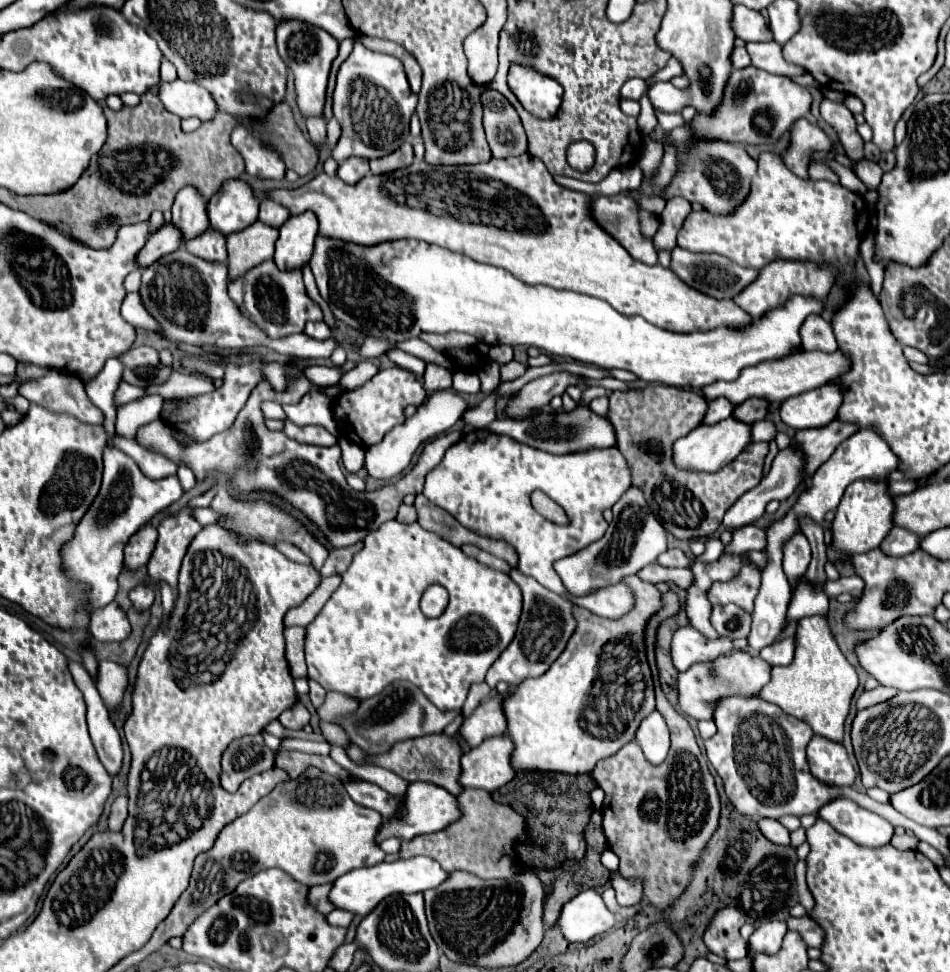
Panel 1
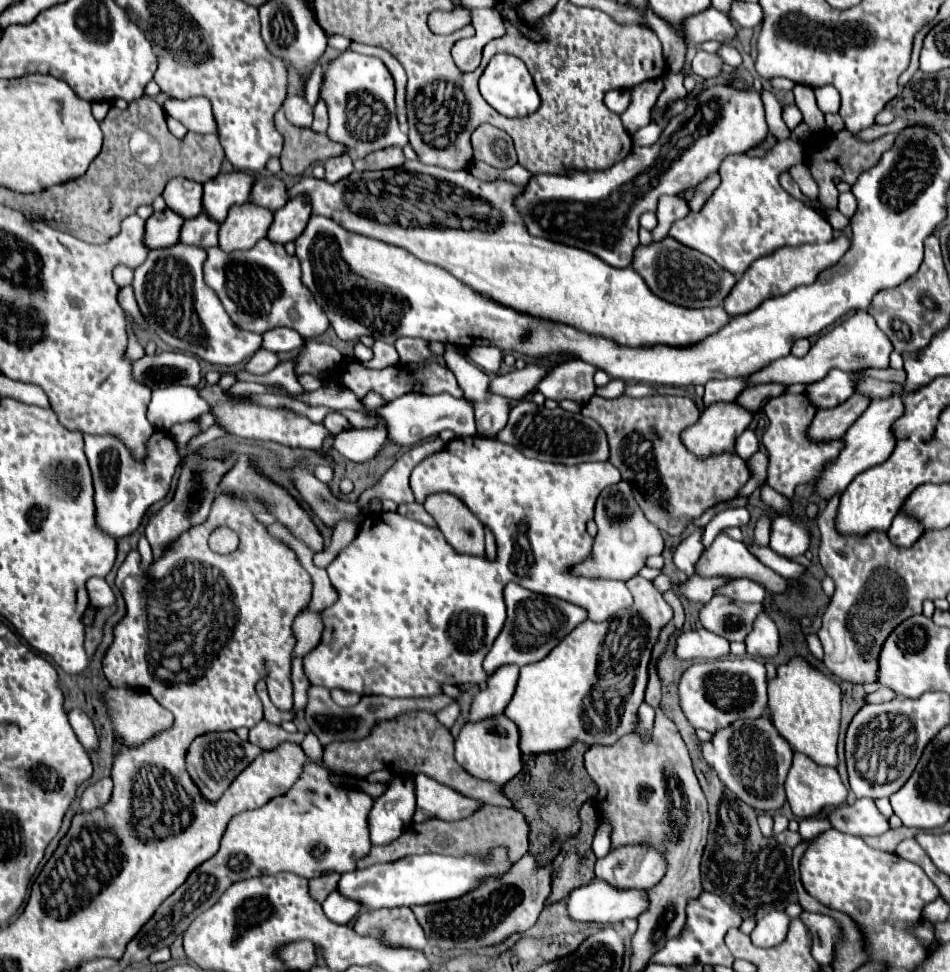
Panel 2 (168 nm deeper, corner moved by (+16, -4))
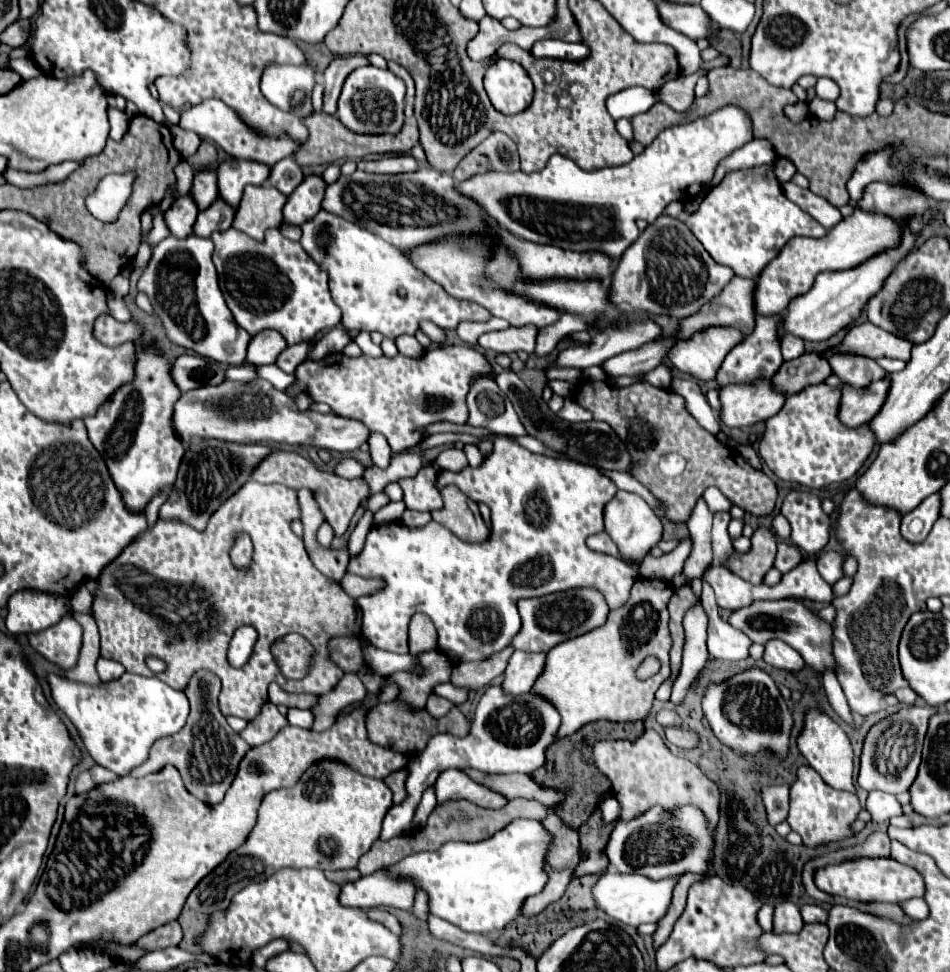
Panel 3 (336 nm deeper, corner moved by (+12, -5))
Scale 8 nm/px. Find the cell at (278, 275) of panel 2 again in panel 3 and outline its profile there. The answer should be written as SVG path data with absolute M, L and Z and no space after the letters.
M234 228L212 234L212 242L214 242L214 266L220 278L220 290L238 326L242 326L252 336L258 334L260 330L272 328L284 334L286 342L292 346L292 344L312 340L318 332L330 330L332 326L340 324L340 308L336 308L336 304L330 298L328 276L324 274L324 270L316 266L316 262L312 262L312 258L308 258L300 242L290 242L288 238L282 236L278 228L270 228L262 244Z

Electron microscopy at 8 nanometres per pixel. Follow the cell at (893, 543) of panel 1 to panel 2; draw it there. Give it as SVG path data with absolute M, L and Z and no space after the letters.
M898 513L892 521L892 527L888 529L888 537L898 547L910 547L918 541L918 537L924 533L918 519L910 517L908 513Z

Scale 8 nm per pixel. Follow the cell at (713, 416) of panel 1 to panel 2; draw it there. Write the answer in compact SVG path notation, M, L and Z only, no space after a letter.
M730 377L730 379L712 379L706 383L704 405L716 401L734 401L748 387L748 377Z

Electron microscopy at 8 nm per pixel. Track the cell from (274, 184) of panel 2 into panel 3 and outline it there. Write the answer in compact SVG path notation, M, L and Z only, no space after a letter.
M290 156L290 158L280 160L276 166L272 166L268 184L274 186L276 190L280 190L284 196L290 196L290 194L294 192L294 188L296 188L302 180L304 180L302 170L300 170L300 166L296 164L296 160Z

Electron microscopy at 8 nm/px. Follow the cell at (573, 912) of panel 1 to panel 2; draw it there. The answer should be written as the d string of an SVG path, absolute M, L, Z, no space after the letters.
M594 879L590 885L578 887L570 893L568 913L576 921L596 921L604 925L622 923L624 919L636 919L648 909L648 891L646 889L618 889L608 881Z

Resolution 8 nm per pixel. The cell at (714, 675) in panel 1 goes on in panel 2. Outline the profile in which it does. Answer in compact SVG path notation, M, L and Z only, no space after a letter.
M750 657L696 663L684 671L678 695L682 711L688 717L688 721L696 729L716 733L718 729L724 729L738 719L756 719L766 715L768 711L766 667L762 661Z

